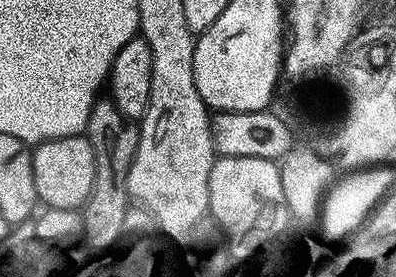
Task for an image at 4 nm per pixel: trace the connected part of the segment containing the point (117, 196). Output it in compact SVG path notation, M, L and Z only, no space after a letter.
M100 98L90 110L86 135L94 150L94 186L80 212L83 243L96 252L108 252L125 239L126 214L130 210L128 175L138 150L140 129L124 117L111 98Z

